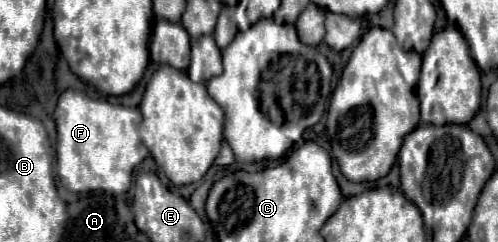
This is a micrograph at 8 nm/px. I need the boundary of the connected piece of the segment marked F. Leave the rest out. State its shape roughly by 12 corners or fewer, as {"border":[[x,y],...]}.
{"border":[[61,93],[57,175],[125,193],[149,155],[139,109]]}

